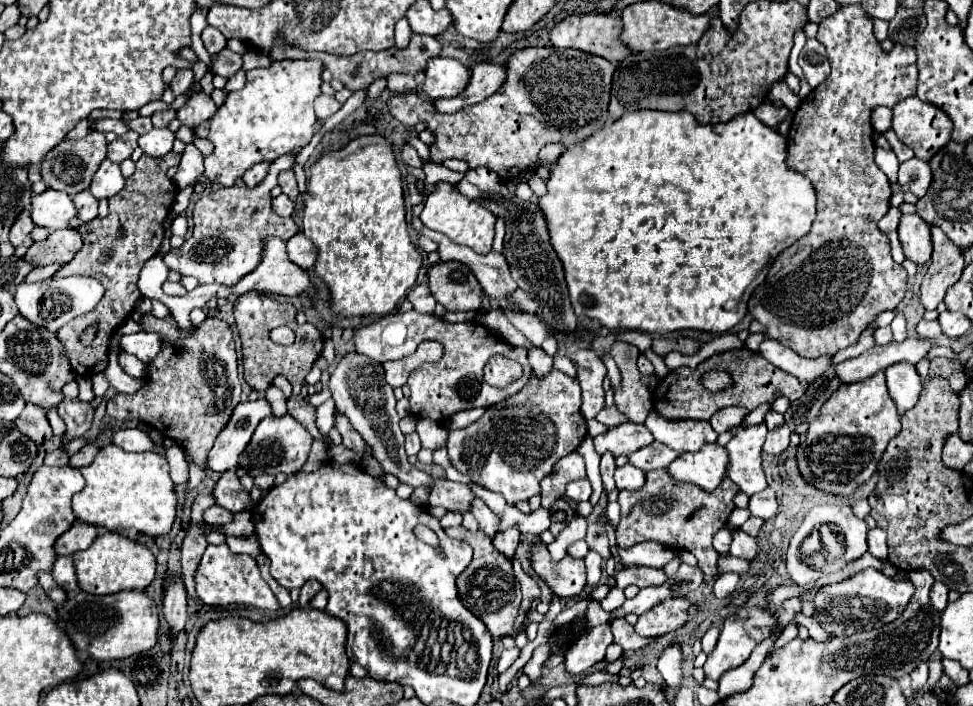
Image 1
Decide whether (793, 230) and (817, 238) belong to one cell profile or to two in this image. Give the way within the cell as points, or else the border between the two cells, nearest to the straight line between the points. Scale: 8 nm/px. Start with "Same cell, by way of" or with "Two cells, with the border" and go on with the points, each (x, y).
Two cells, with the border (772, 264), (773, 260), (782, 251), (797, 243), (804, 235), (810, 232), (817, 215), (817, 197)

